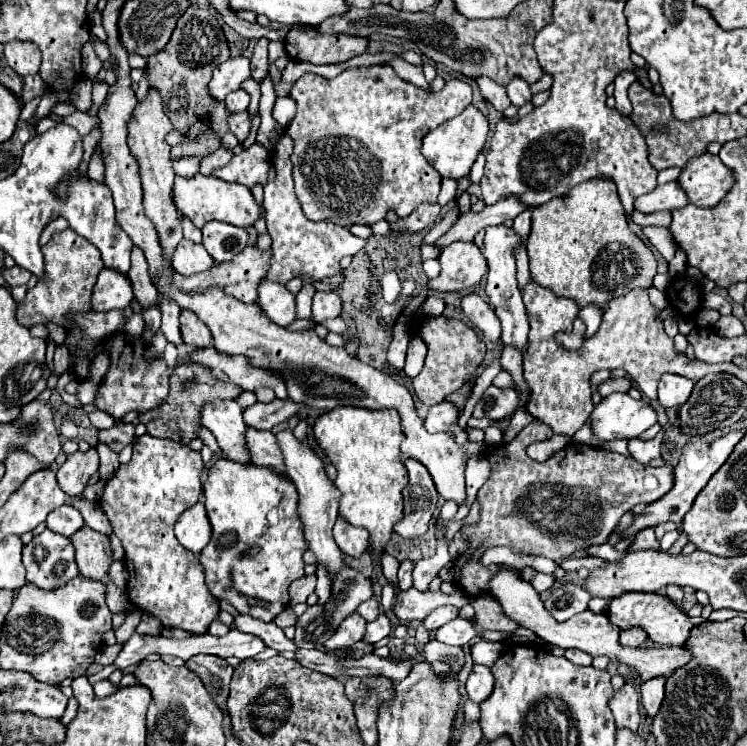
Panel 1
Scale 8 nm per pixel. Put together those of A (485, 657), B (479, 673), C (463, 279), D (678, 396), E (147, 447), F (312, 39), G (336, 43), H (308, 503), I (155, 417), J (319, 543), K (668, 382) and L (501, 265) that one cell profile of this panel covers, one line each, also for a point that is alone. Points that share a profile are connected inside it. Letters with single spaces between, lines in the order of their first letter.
A
B
C
D K
E
F G
H J
I
L

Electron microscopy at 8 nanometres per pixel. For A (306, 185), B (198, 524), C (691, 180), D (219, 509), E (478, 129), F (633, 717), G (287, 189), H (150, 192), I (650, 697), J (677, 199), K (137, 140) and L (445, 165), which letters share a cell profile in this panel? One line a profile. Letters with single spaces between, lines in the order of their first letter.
A
B
C
D
E L
F
G
H K
I
J

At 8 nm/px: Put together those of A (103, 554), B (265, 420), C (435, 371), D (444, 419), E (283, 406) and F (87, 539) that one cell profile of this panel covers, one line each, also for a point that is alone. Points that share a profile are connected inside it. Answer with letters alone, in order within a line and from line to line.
A F
B E
C
D

